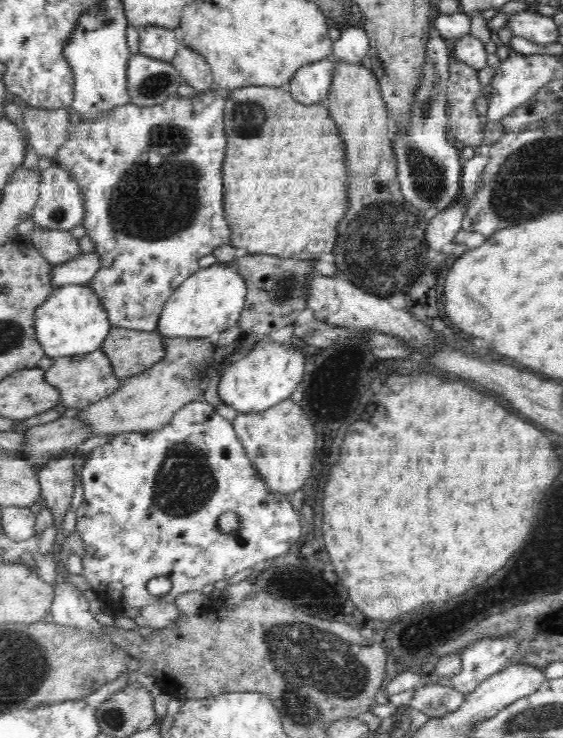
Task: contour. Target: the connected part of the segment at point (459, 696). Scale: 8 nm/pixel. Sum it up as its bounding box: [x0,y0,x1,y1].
[410,683,466,718]

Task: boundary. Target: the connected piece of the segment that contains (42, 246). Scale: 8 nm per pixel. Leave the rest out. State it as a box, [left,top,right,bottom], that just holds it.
[28,228,82,264]

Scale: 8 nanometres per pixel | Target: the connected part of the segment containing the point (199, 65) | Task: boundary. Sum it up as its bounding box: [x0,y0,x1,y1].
[172,47,213,92]

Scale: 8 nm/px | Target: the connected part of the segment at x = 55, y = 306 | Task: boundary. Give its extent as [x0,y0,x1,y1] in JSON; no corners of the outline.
[35,283,112,359]

